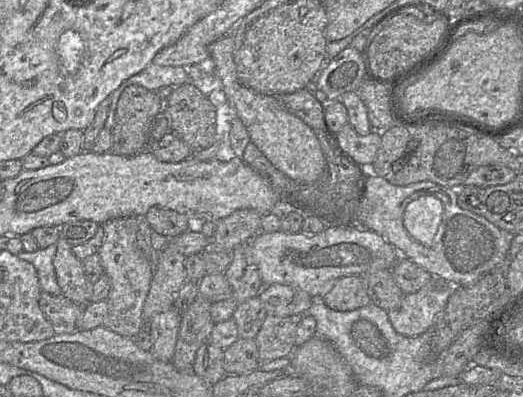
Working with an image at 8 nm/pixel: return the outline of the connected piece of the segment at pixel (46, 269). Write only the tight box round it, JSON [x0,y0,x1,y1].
[17,243,61,295]

